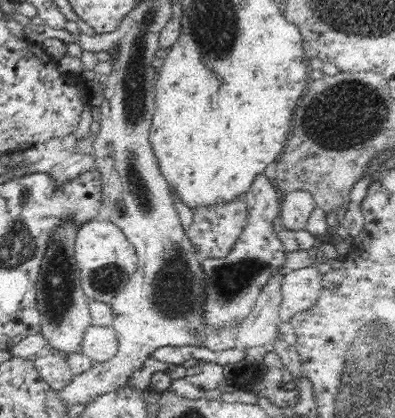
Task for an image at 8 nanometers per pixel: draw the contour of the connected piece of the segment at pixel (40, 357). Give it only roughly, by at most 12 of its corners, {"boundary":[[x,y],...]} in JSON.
{"boundary":[[41,349],[35,369],[54,390],[76,376],[67,354]]}

